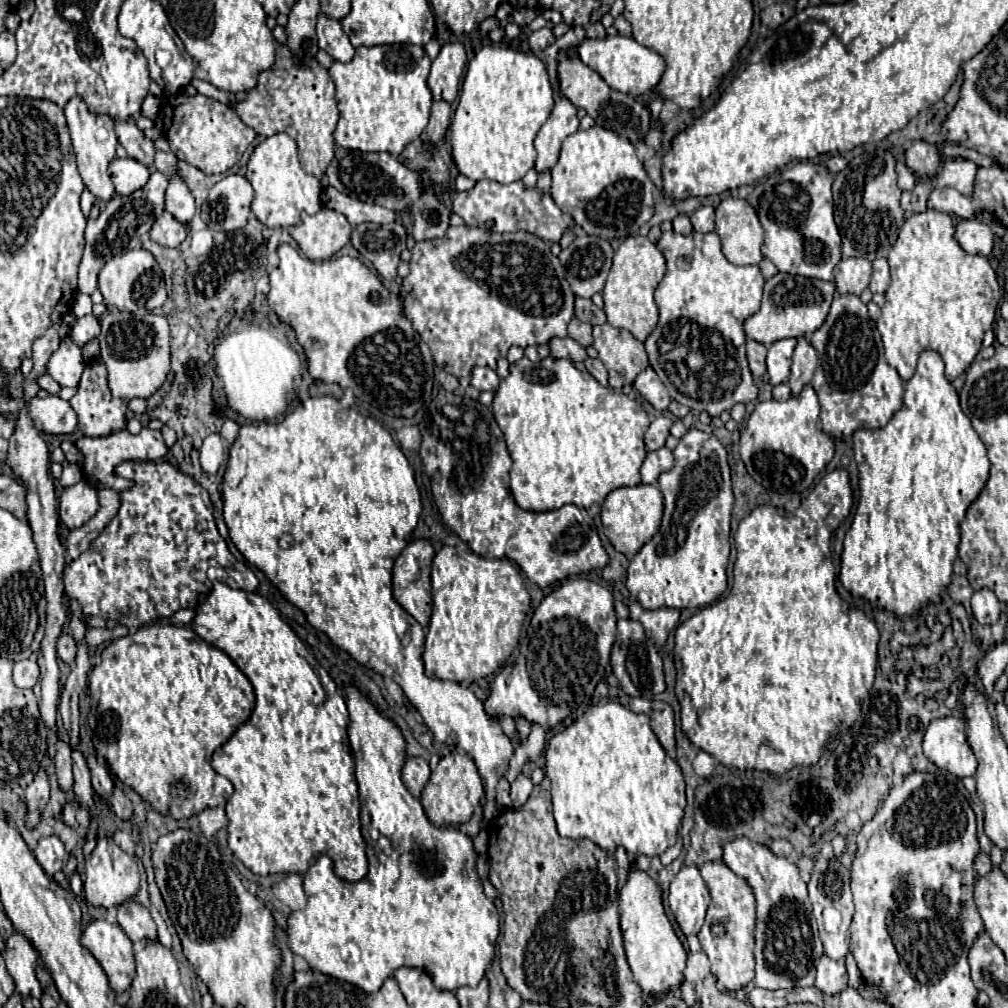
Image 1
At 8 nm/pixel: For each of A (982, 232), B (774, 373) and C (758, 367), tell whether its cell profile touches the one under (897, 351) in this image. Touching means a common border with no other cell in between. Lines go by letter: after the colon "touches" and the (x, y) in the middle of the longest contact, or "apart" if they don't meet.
A: touches (961, 246)
B: apart
C: apart

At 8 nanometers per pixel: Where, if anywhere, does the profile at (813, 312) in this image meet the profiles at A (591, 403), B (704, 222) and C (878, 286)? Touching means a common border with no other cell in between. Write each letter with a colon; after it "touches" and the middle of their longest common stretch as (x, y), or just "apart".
A: apart
B: apart
C: apart

